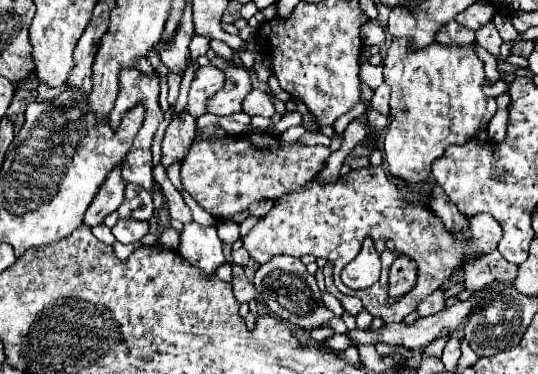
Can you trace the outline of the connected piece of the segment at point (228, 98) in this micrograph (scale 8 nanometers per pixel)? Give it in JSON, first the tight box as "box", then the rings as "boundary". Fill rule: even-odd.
{"box":[207,67,251,117],"boundary":[[[227,67],[227,69],[223,69],[223,75],[225,75],[223,89],[207,99],[207,111],[211,109],[209,113],[213,113],[217,117],[239,113],[245,95],[251,91],[249,73],[243,67]],[[215,109],[231,109],[231,111],[215,113]]]}

